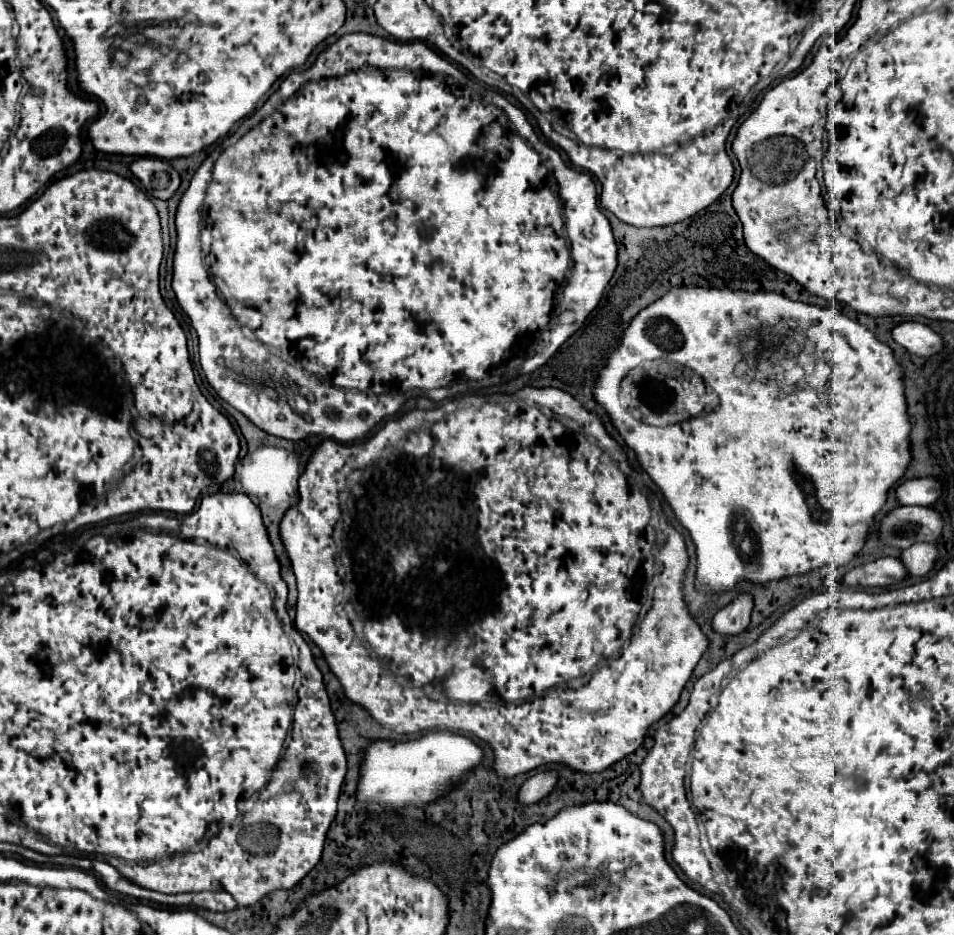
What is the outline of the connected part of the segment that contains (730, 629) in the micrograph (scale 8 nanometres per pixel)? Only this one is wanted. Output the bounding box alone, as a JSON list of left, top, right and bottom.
[712,595,752,635]

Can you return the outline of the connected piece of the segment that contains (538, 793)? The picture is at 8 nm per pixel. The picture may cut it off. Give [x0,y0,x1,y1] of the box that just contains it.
[518,771,558,805]

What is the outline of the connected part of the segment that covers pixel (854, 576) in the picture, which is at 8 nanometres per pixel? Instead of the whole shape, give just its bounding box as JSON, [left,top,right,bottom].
[844,557,908,587]

